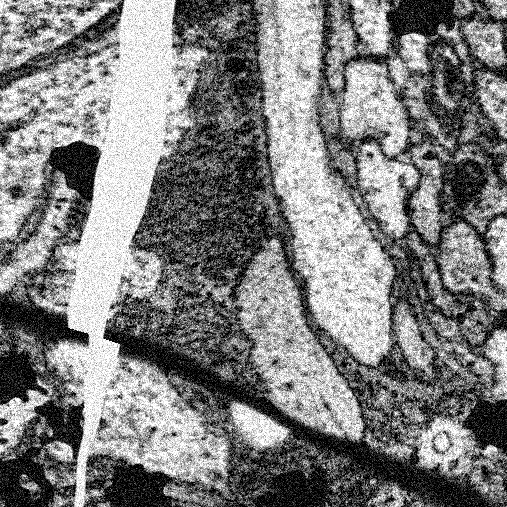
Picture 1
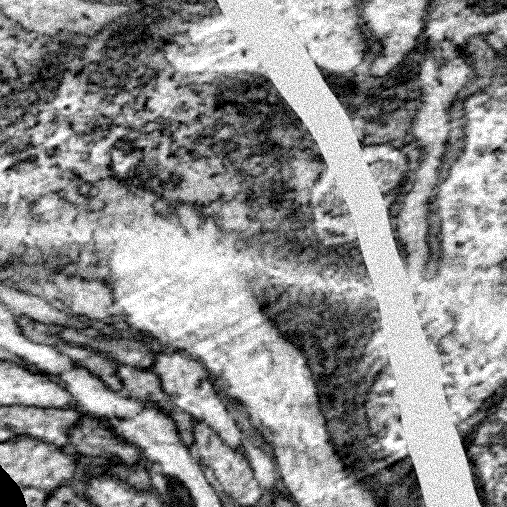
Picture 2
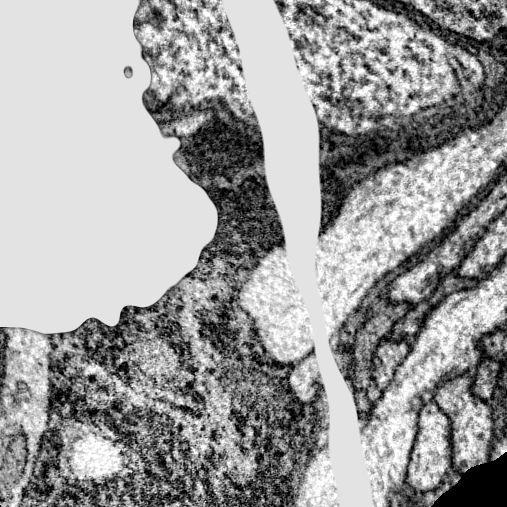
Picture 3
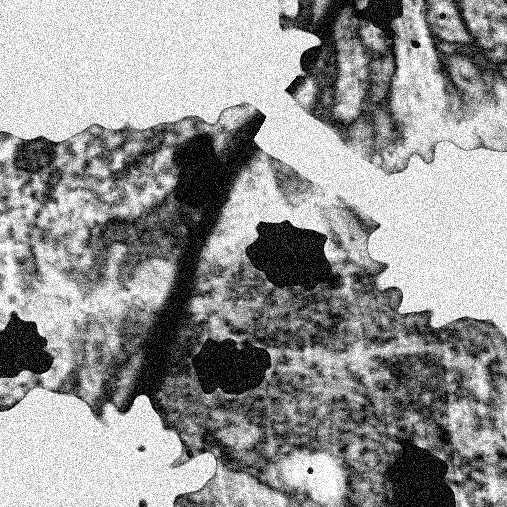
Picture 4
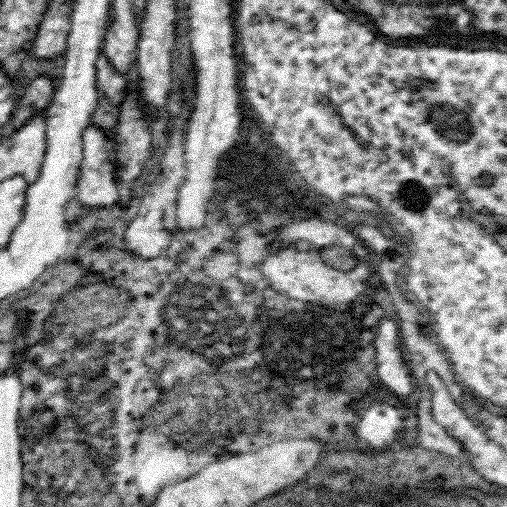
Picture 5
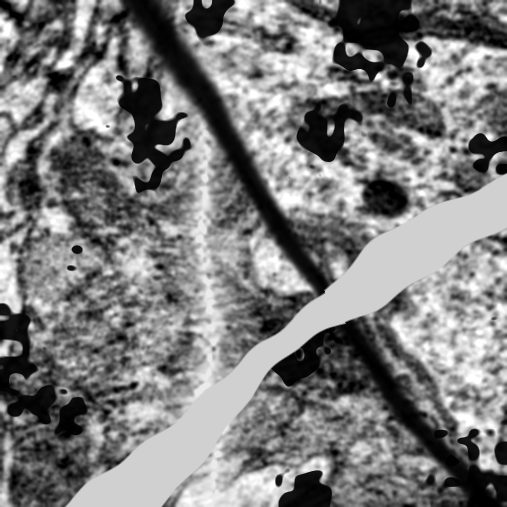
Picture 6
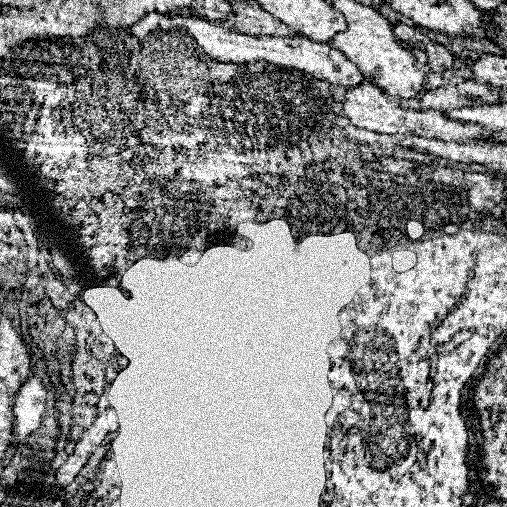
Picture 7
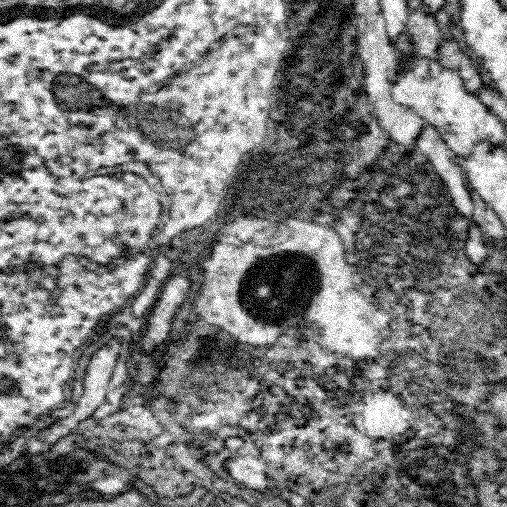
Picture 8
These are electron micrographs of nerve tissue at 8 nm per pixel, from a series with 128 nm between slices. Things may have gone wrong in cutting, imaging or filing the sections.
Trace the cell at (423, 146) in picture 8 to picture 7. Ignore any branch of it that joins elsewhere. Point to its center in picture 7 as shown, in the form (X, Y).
(326, 62)

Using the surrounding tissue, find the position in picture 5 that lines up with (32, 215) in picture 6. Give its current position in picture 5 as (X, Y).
(50, 271)

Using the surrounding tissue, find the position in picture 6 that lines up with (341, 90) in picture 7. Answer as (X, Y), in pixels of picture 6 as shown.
(79, 108)

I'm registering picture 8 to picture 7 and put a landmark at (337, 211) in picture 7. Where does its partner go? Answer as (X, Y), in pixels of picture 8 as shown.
(299, 164)

